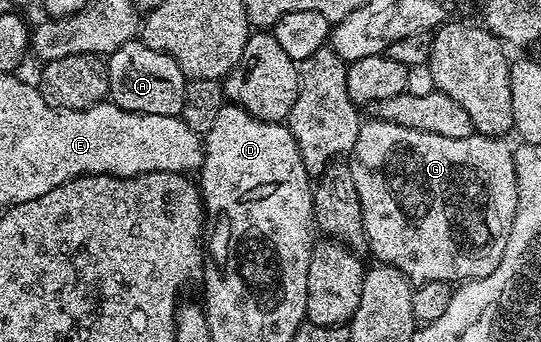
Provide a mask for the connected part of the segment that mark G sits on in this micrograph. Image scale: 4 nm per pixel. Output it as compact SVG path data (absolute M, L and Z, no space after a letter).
M373 117L362 122L359 137L355 141L351 158L348 160L351 173L355 177L355 189L359 193L359 205L363 213L365 226L365 242L368 254L374 255L378 264L394 267L402 271L410 283L420 285L431 281L443 281L450 285L460 284L470 279L482 279L492 273L503 261L503 249L507 249L507 241L511 237L511 229L517 212L517 178L515 177L514 148L509 147L509 139L495 135L479 135L471 137L439 137L439 133L423 133L419 129L411 129L403 125L395 125L391 121Z

